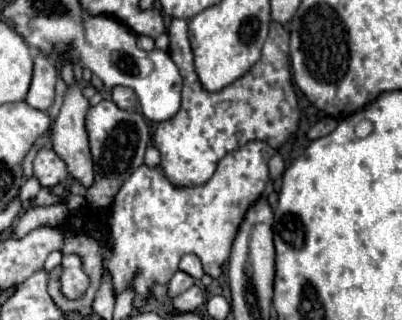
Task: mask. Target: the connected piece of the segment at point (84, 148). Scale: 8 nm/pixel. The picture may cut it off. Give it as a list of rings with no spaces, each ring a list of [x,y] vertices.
[[[78,85],[68,87],[68,93],[64,97],[64,105],[54,121],[54,133],[52,133],[52,149],[66,163],[68,175],[86,189],[90,189],[94,185],[94,161],[90,159],[90,147],[88,147],[86,127],[84,127],[84,115],[88,111],[88,107],[90,107],[90,103],[88,103],[88,99],[84,99],[80,87]]]

